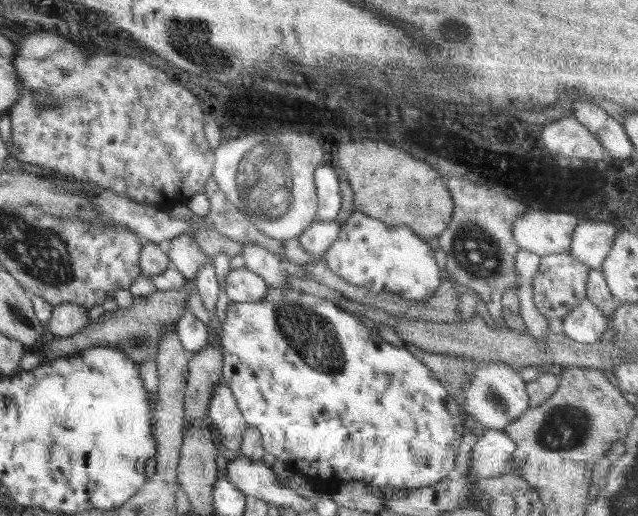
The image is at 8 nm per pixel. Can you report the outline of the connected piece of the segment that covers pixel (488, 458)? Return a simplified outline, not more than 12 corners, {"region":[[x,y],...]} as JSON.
{"region":[[485,429],[471,451],[476,477],[499,477],[508,470],[514,441]]}

